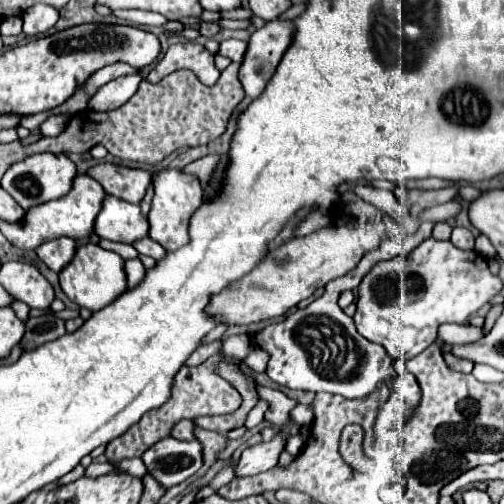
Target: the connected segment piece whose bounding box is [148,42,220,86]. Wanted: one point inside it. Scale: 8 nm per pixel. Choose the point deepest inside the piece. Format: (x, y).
(194, 56)

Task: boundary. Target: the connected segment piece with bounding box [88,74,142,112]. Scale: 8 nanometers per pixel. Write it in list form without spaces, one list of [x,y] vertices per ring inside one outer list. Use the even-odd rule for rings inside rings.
[[[132,74],[132,76],[122,76],[122,78],[108,82],[90,98],[88,108],[96,110],[96,112],[120,108],[122,104],[126,104],[136,94],[140,80],[142,80],[140,74]]]

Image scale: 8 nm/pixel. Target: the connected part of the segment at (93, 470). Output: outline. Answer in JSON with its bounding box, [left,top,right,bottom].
[86,458,112,476]

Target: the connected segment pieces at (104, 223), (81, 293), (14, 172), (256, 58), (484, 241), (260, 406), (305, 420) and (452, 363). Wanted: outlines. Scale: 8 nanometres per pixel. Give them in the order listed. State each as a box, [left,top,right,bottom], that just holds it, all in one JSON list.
[[94,194,148,244],[58,242,128,312],[2,154,76,208],[240,20,294,98],[474,234,496,258],[246,402,268,428],[290,404,312,426],[444,352,474,374]]

